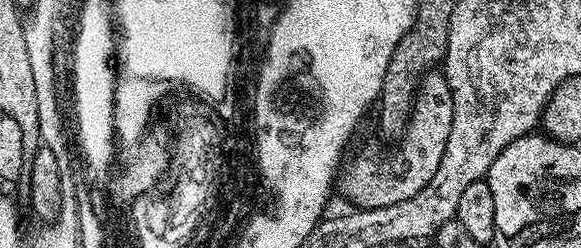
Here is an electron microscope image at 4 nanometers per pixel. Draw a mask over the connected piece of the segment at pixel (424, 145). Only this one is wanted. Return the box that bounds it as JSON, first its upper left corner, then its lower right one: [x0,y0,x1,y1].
[337,72,453,210]

